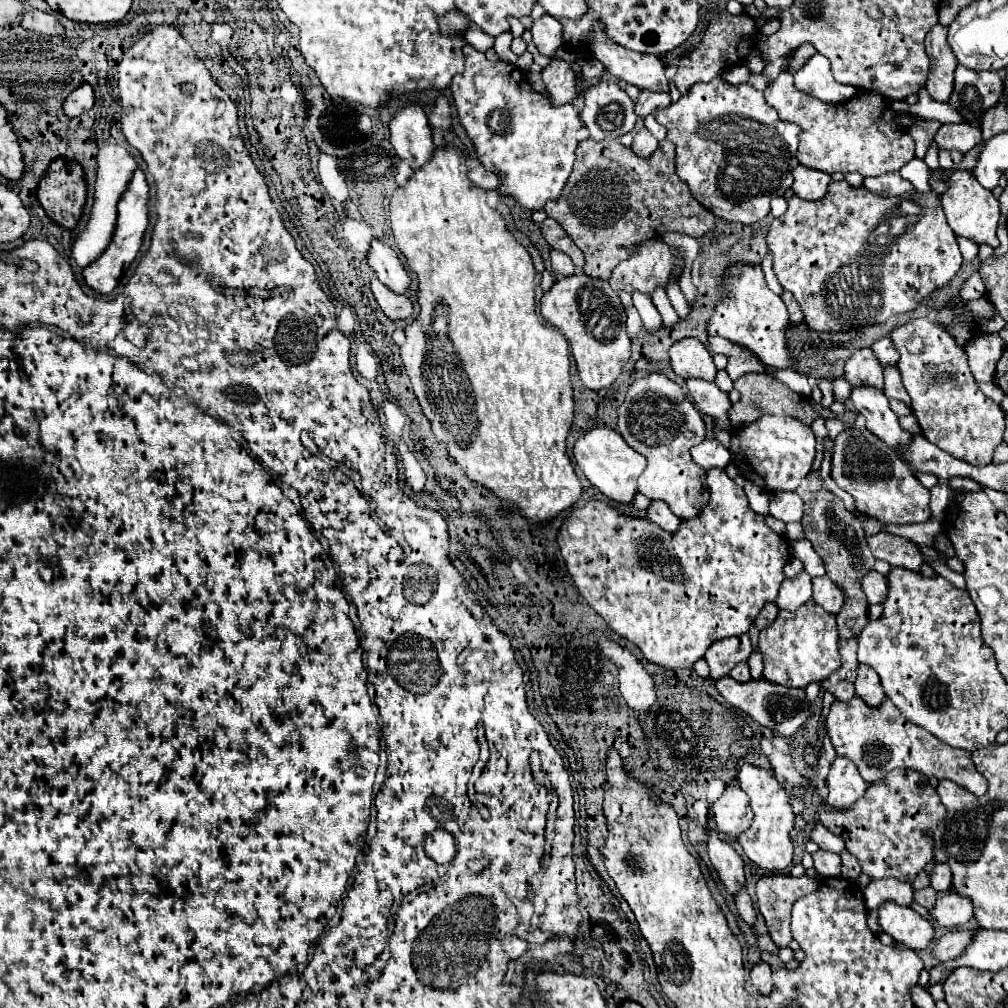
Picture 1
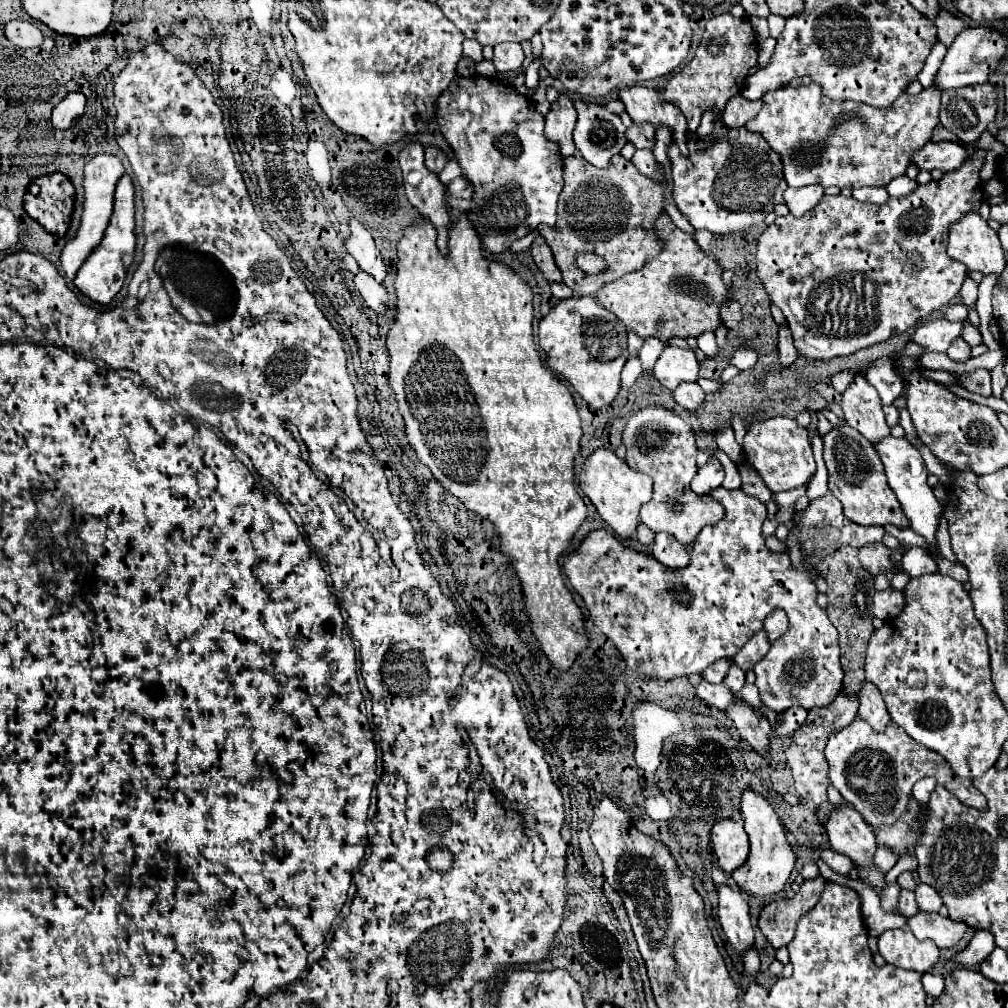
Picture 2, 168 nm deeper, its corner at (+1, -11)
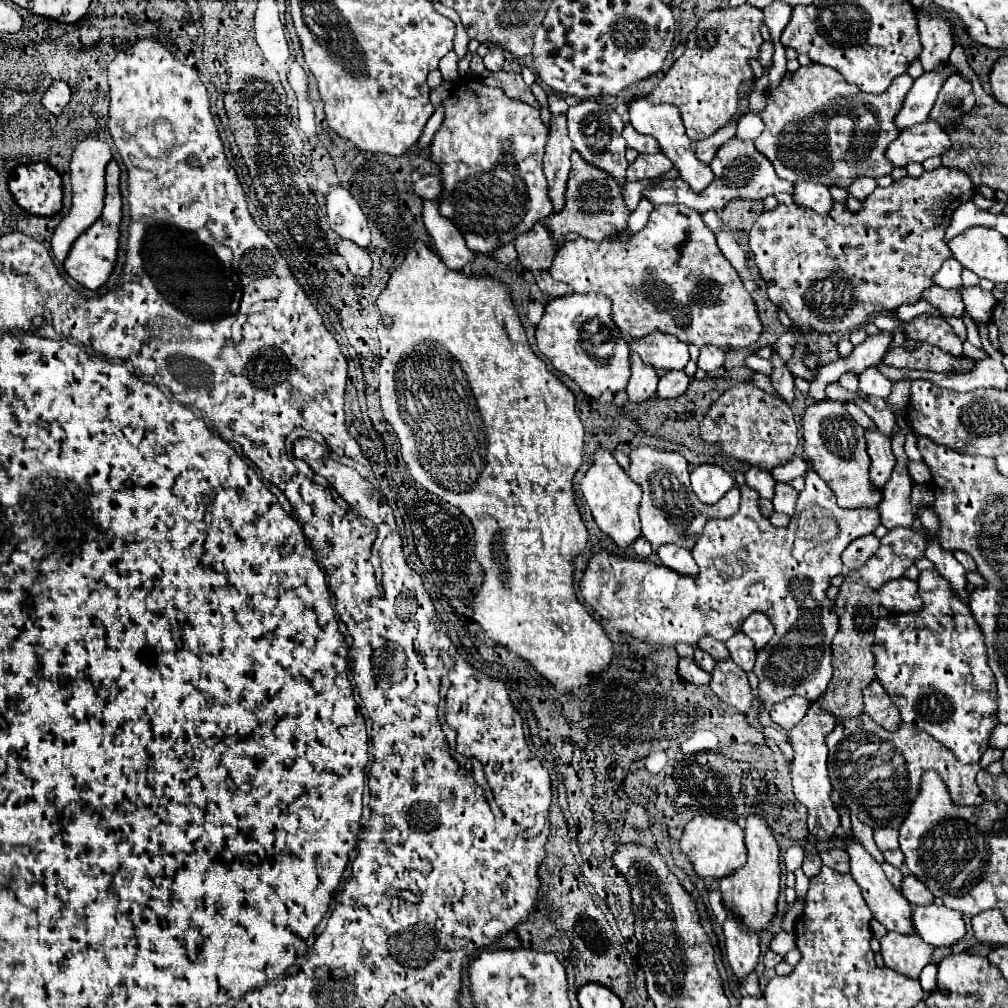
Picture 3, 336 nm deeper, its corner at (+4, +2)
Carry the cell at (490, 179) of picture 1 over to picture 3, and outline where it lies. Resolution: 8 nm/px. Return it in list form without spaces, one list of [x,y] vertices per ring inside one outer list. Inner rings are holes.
[[[416,176],[412,182],[412,190],[422,200],[438,200],[442,194],[440,176]]]

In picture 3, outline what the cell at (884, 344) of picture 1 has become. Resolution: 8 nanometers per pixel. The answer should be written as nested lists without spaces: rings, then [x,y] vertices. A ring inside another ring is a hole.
[[[870,366],[868,370],[864,370],[860,374],[860,390],[866,392],[868,396],[878,396],[878,398],[886,398],[890,394],[892,382],[888,378],[884,378],[874,366]]]

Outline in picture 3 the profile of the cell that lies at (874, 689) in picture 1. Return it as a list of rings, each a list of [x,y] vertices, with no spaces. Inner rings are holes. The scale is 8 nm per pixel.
[[[872,682],[864,690],[864,712],[872,716],[876,724],[880,724],[886,730],[898,730],[900,726],[900,710],[896,708],[894,702],[890,702],[890,696],[882,690],[880,682]]]

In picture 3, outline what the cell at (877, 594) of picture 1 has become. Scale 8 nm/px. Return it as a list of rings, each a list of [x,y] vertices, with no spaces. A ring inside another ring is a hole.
[[[898,578],[892,582],[886,582],[878,590],[882,606],[890,612],[902,614],[902,612],[916,612],[920,610],[922,602],[918,596],[918,582],[908,578]]]

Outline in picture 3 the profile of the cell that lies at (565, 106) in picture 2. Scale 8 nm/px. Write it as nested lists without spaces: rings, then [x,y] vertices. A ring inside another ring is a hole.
[[[552,116],[544,154],[544,174],[548,180],[548,198],[554,206],[554,212],[560,212],[564,208],[564,190],[570,174],[570,154],[572,142],[566,134],[566,116]]]

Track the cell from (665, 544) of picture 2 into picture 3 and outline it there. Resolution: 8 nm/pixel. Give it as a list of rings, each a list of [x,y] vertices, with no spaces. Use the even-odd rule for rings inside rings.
[[[662,546],[660,552],[658,552],[660,560],[664,566],[676,570],[678,574],[684,574],[684,576],[696,576],[698,574],[698,566],[692,558],[692,554],[684,548],[678,548],[678,546]]]

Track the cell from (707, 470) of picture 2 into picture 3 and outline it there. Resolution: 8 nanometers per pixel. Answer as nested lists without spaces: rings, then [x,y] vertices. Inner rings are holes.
[[[702,464],[694,468],[690,474],[690,482],[694,494],[704,504],[718,502],[736,484],[734,478],[724,468],[710,466],[710,464]]]

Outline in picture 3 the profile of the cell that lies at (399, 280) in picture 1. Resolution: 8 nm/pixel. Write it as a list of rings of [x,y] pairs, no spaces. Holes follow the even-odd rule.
[[[332,186],[326,196],[326,214],[330,228],[338,224],[338,236],[354,240],[358,246],[366,248],[370,244],[368,220],[356,202],[356,198],[344,186]]]

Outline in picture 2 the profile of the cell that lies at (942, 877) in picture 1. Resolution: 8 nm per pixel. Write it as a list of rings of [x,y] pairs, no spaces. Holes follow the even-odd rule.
[[[919,883],[915,889],[915,895],[917,895],[917,905],[921,911],[939,911],[943,905],[941,895],[927,883]]]

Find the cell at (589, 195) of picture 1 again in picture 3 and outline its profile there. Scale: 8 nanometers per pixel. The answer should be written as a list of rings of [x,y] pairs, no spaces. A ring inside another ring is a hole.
[[[572,152],[570,160],[572,160],[572,170],[570,170],[568,190],[566,190],[566,206],[562,212],[550,214],[548,218],[544,218],[544,224],[548,226],[552,236],[560,242],[564,240],[564,234],[576,232],[588,240],[602,242],[616,232],[624,234],[630,212],[624,206],[622,190],[616,188],[616,180],[604,170],[598,170],[596,166],[590,166],[588,162],[584,162],[576,152]]]

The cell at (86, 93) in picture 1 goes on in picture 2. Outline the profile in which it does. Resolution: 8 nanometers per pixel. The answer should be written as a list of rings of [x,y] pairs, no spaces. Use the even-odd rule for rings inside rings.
[[[69,93],[55,109],[53,109],[53,117],[51,123],[57,129],[69,129],[77,123],[77,119],[85,113],[85,105],[87,99],[83,93]]]

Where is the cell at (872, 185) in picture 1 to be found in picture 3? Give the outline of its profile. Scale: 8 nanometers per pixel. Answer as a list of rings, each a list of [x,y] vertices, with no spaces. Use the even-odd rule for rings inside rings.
[[[858,178],[856,182],[850,184],[848,194],[854,196],[856,200],[864,200],[868,194],[872,194],[874,188],[876,188],[876,180],[874,178]]]

